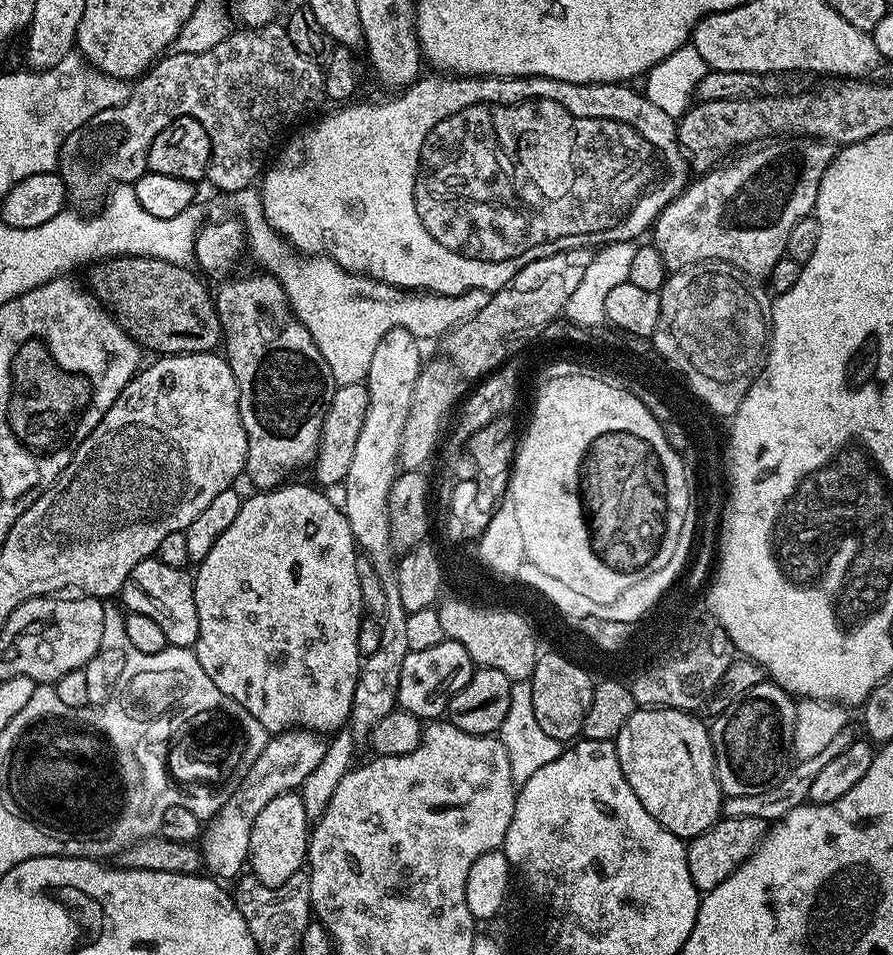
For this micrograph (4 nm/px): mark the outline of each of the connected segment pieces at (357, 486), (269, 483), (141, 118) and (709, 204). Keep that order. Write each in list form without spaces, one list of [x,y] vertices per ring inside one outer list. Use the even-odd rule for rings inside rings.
[[[394,327],[382,336],[370,360],[370,370],[364,381],[368,389],[368,405],[354,445],[354,458],[350,470],[342,481],[344,516],[350,522],[359,551],[372,561],[374,570],[386,590],[386,610],[380,620],[382,642],[374,654],[363,657],[360,666],[358,686],[354,690],[350,731],[358,742],[369,739],[374,726],[386,714],[397,711],[398,678],[402,678],[402,662],[408,653],[408,611],[398,598],[398,578],[394,563],[390,518],[388,517],[388,495],[390,486],[398,475],[400,442],[404,439],[406,418],[410,414],[410,402],[414,398],[414,388],[420,377],[422,359],[421,343],[416,336],[402,327]]]
[[[255,270],[249,276],[232,276],[214,288],[216,313],[224,331],[222,352],[234,374],[238,386],[238,406],[242,426],[248,439],[248,457],[244,463],[246,480],[256,490],[271,490],[281,487],[289,479],[291,472],[313,463],[320,445],[320,435],[324,425],[324,414],[330,406],[332,396],[338,387],[330,374],[326,358],[310,338],[310,330],[288,305],[288,295],[272,276],[263,270]]]
[[[273,22],[265,28],[239,31],[233,31],[225,40],[218,42],[214,50],[206,50],[202,54],[176,52],[165,55],[135,81],[126,102],[94,114],[88,124],[64,139],[58,171],[73,205],[92,204],[117,184],[135,185],[136,179],[148,171],[150,142],[154,142],[158,130],[166,130],[174,118],[183,116],[202,122],[202,126],[206,126],[206,134],[210,134],[212,153],[207,183],[235,194],[243,188],[253,187],[261,179],[276,135],[283,128],[290,127],[303,112],[310,111],[319,100],[325,99],[324,69],[317,61],[298,54],[298,46],[290,42],[290,34],[283,23]]]
[[[784,138],[779,142],[753,147],[740,155],[731,162],[721,163],[697,175],[696,181],[693,179],[680,196],[661,210],[651,229],[650,240],[655,244],[658,254],[662,254],[669,270],[699,264],[701,260],[721,260],[734,265],[747,276],[767,278],[770,270],[774,270],[774,262],[785,256],[786,238],[790,229],[802,218],[813,215],[820,179],[830,166],[834,148],[827,140]]]

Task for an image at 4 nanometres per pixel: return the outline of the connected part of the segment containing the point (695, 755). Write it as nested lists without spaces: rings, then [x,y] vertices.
[[[640,706],[634,714],[630,714],[630,718],[626,718],[626,726],[622,726],[614,741],[622,774],[626,774],[630,790],[638,794],[638,802],[646,806],[648,813],[663,828],[670,830],[685,842],[705,832],[722,816],[722,793],[720,778],[716,775],[712,734],[709,725],[703,724],[698,717],[699,715],[683,712],[677,708]]]

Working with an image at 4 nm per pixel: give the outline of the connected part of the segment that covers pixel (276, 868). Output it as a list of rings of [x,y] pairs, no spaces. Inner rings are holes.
[[[299,791],[287,792],[274,798],[274,802],[268,803],[262,809],[262,814],[258,814],[252,823],[248,851],[251,875],[271,888],[285,884],[295,872],[305,867],[309,835],[310,817],[306,814],[306,806],[302,804]]]

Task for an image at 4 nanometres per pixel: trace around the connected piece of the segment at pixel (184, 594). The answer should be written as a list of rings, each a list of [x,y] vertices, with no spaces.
[[[149,558],[130,570],[130,578],[118,593],[123,607],[134,614],[146,614],[166,634],[173,648],[192,648],[198,638],[198,606],[194,606],[193,577],[185,569],[166,566],[166,562]]]

